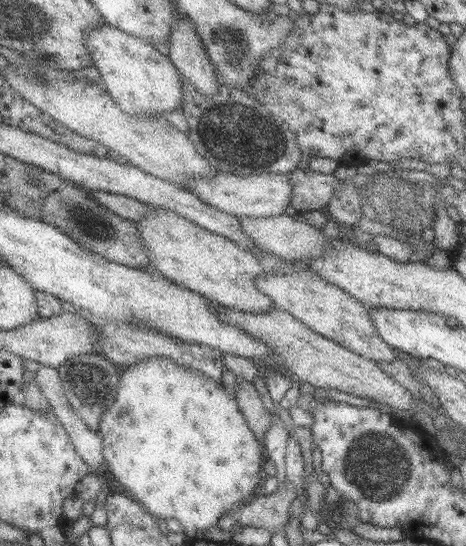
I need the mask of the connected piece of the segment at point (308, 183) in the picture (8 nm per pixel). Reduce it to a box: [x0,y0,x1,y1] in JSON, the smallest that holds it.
[287,168,341,213]

